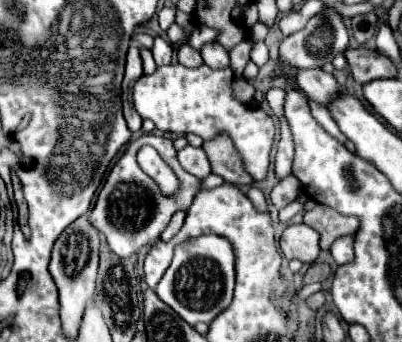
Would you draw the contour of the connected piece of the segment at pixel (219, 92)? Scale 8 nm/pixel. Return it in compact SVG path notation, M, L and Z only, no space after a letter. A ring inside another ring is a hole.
M181 64L157 66L153 74L143 74L137 80L133 88L133 104L141 118L153 120L163 132L193 132L203 140L211 140L219 132L227 132L245 162L245 170L255 174L255 182L261 182L269 170L269 152L273 146L275 126L261 108L251 108L235 100L231 82L233 72L229 68L214 70L205 64L197 68L185 68Z

